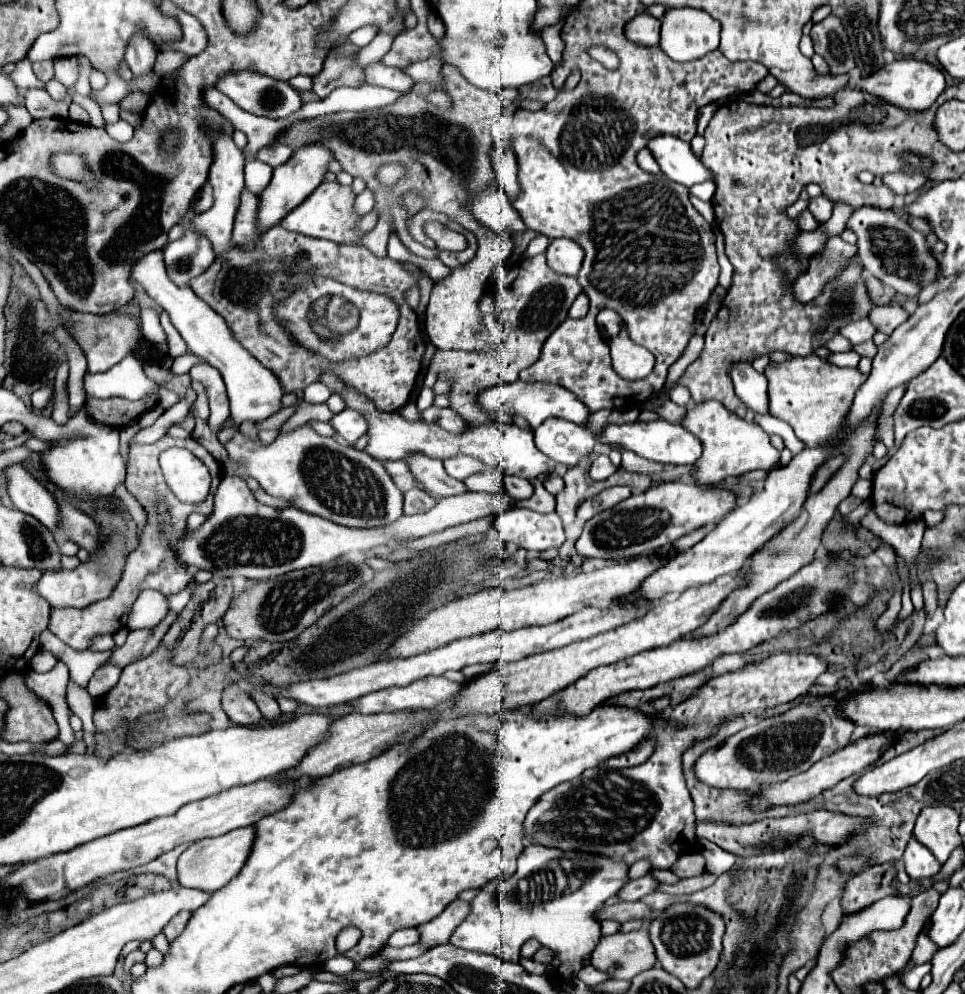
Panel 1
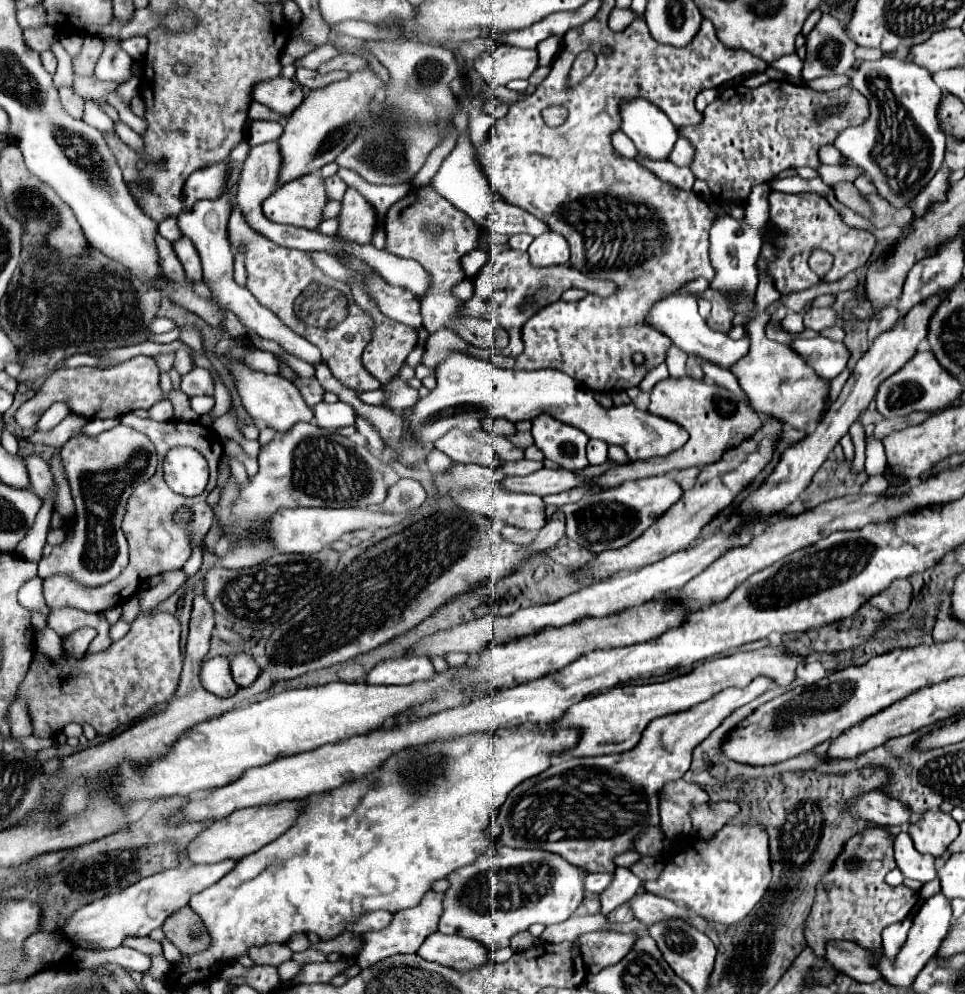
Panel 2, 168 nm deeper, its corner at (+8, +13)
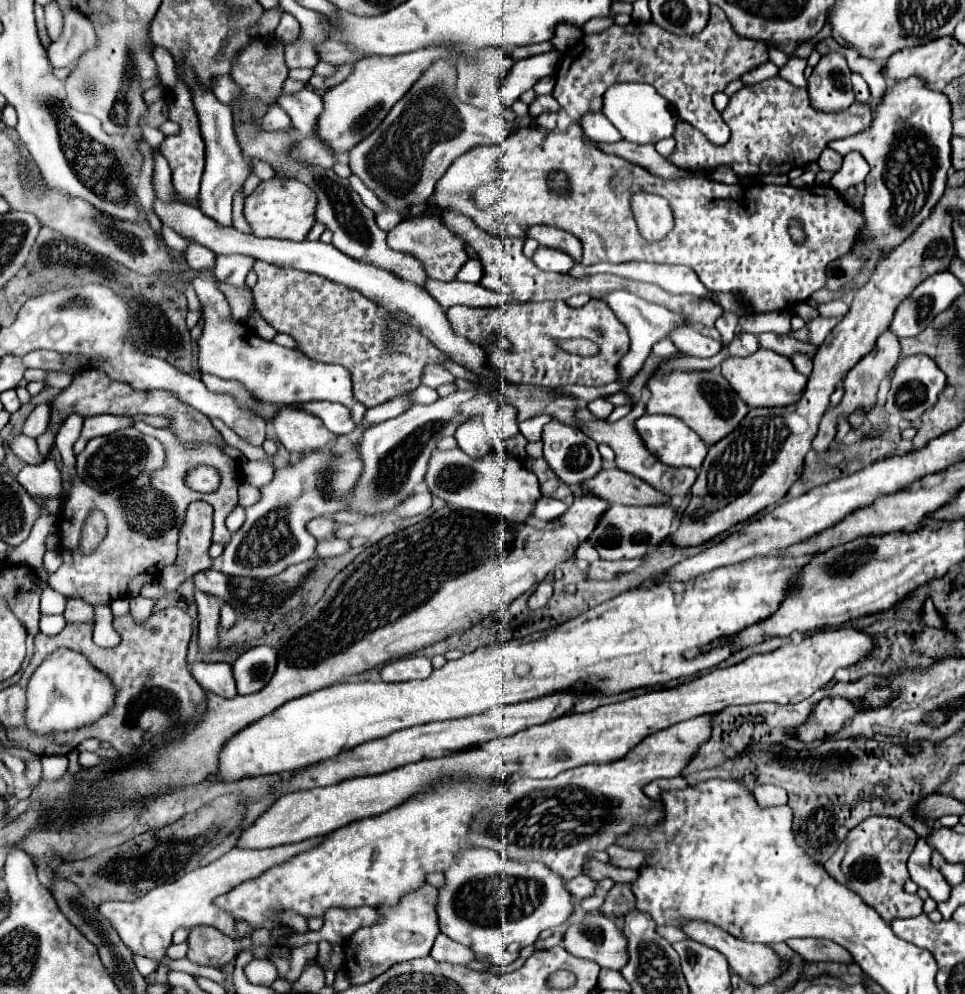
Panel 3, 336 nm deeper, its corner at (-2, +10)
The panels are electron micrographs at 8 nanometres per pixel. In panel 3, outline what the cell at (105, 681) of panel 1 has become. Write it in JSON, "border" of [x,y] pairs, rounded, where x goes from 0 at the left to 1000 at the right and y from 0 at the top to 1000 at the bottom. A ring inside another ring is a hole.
{"border":[[[70,604],[70,610],[66,614],[66,622],[68,627],[91,626],[91,628],[95,628],[99,624],[97,612],[85,604]]]}

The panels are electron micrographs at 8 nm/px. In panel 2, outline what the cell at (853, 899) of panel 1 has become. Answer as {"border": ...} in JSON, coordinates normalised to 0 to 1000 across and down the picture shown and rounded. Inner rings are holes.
{"border":[[[899,832],[887,838],[866,862],[860,878],[852,882],[846,894],[841,916],[833,929],[835,949],[846,961],[854,961],[858,945],[879,945],[897,955],[910,955],[914,951],[912,939],[918,931],[935,927],[951,906],[951,898],[933,890],[922,892],[916,888],[916,878],[924,876],[926,840],[916,832]],[[889,888],[897,888],[895,900],[889,902]]]}

